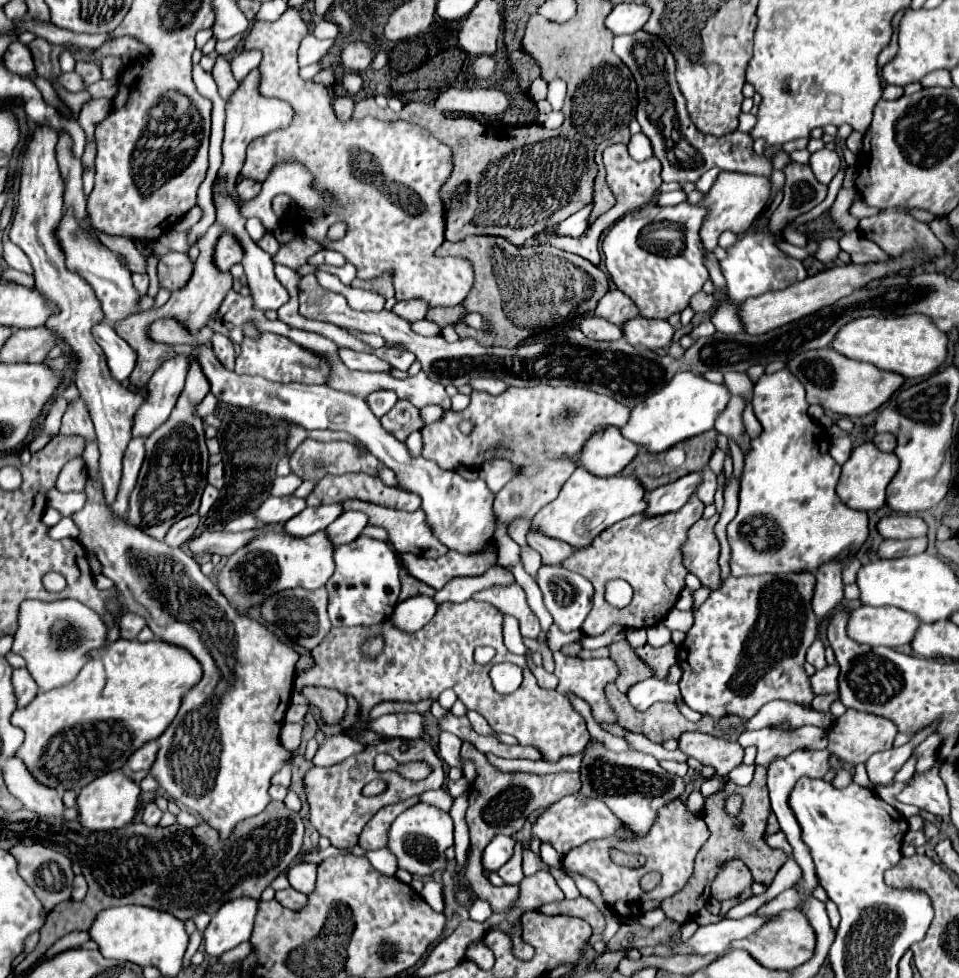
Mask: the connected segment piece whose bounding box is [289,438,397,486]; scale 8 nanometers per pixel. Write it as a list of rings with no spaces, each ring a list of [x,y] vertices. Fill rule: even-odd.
[[[303,440],[297,450],[293,452],[291,460],[291,474],[303,478],[303,480],[321,480],[327,474],[349,474],[349,472],[363,472],[369,476],[379,476],[387,486],[397,486],[397,476],[393,476],[393,472],[389,472],[389,468],[385,468],[385,464],[381,464],[371,452],[361,452],[357,446],[349,444],[349,442],[317,442],[317,440]]]

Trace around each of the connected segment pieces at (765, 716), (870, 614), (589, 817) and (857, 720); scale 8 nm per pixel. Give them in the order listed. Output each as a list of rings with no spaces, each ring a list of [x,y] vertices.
[[[773,700],[765,704],[753,718],[749,718],[743,724],[743,730],[761,730],[767,726],[781,726],[789,724],[793,728],[813,724],[819,728],[831,728],[833,726],[833,714],[831,712],[815,712],[815,710],[805,710],[799,704],[783,702],[783,700]]]
[[[859,606],[849,614],[847,634],[851,640],[867,646],[897,648],[909,644],[919,620],[893,606]]]
[[[569,794],[545,808],[533,828],[531,828],[531,838],[539,838],[541,844],[551,844],[559,856],[565,856],[571,848],[577,848],[589,840],[601,840],[601,838],[621,838],[621,840],[631,840],[635,834],[625,826],[623,820],[619,820],[601,800],[583,796],[579,794]]]
[[[847,710],[841,718],[835,720],[835,726],[827,732],[827,738],[829,738],[827,750],[831,754],[835,754],[839,760],[843,760],[845,764],[855,766],[855,764],[865,762],[875,752],[889,750],[893,746],[895,734],[897,734],[897,728],[893,728],[893,722],[889,722],[889,720],[881,718],[881,716],[867,714],[867,712]]]

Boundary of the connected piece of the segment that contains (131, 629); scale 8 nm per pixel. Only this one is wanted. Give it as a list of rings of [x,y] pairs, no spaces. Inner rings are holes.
[[[127,612],[121,618],[121,638],[137,638],[137,634],[147,626],[145,618],[133,612]]]

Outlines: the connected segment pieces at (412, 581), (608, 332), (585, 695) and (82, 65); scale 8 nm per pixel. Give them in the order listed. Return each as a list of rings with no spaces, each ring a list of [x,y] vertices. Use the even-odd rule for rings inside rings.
[[[401,566],[401,584],[403,584],[403,586],[401,586],[401,596],[399,596],[399,602],[403,602],[403,600],[407,600],[407,598],[411,598],[411,596],[417,596],[419,594],[434,597],[437,592],[437,590],[429,588],[427,584],[419,582],[417,578],[409,576],[409,572],[405,572],[405,570],[403,570],[403,566]]]
[[[593,314],[585,316],[579,324],[581,332],[589,338],[589,340],[605,340],[605,342],[613,342],[623,338],[623,330],[615,324],[609,324],[607,320],[597,320]]]
[[[561,650],[553,652],[555,658],[555,676],[559,678],[557,692],[559,694],[573,694],[577,698],[583,698],[591,706],[591,714],[597,724],[617,724],[617,714],[613,712],[607,696],[605,696],[605,686],[609,682],[615,682],[619,676],[619,668],[611,658],[597,658],[597,660],[581,660],[581,658],[571,658],[565,656]]]
[[[91,60],[77,61],[74,71],[83,78],[85,84],[95,84],[95,82],[99,82],[103,78],[99,64],[91,62]]]

